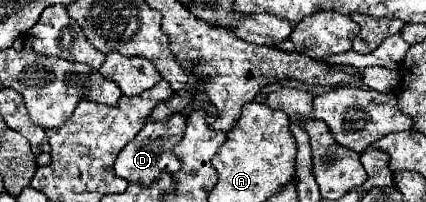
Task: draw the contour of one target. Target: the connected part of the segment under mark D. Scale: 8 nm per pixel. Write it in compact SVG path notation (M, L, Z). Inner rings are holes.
M174 115L168 125L164 123L146 123L136 139L132 139L118 155L114 163L114 171L118 177L124 177L126 181L136 181L140 185L150 185L162 171L174 173L180 169L180 161L174 155L174 147L180 143L184 131L184 119L180 115Z

